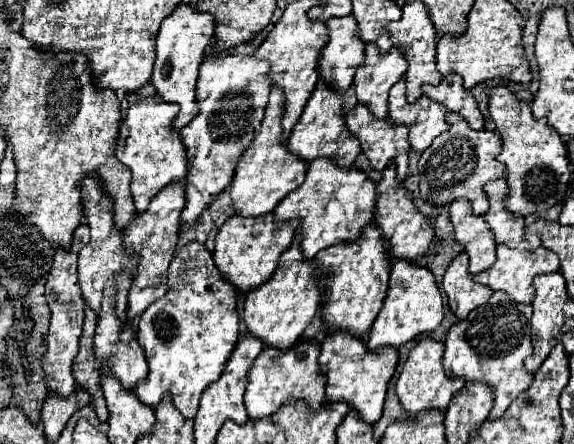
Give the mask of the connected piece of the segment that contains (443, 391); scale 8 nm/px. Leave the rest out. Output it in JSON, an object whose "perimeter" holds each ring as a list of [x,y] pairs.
{"perimeter":[[[433,339],[419,341],[415,349],[409,353],[409,359],[405,361],[405,367],[395,383],[399,403],[407,417],[413,419],[417,417],[419,411],[429,411],[429,409],[447,411],[447,405],[455,397],[455,393],[465,385],[463,379],[447,379],[441,365],[441,357],[443,357],[443,343],[433,341]]]}

